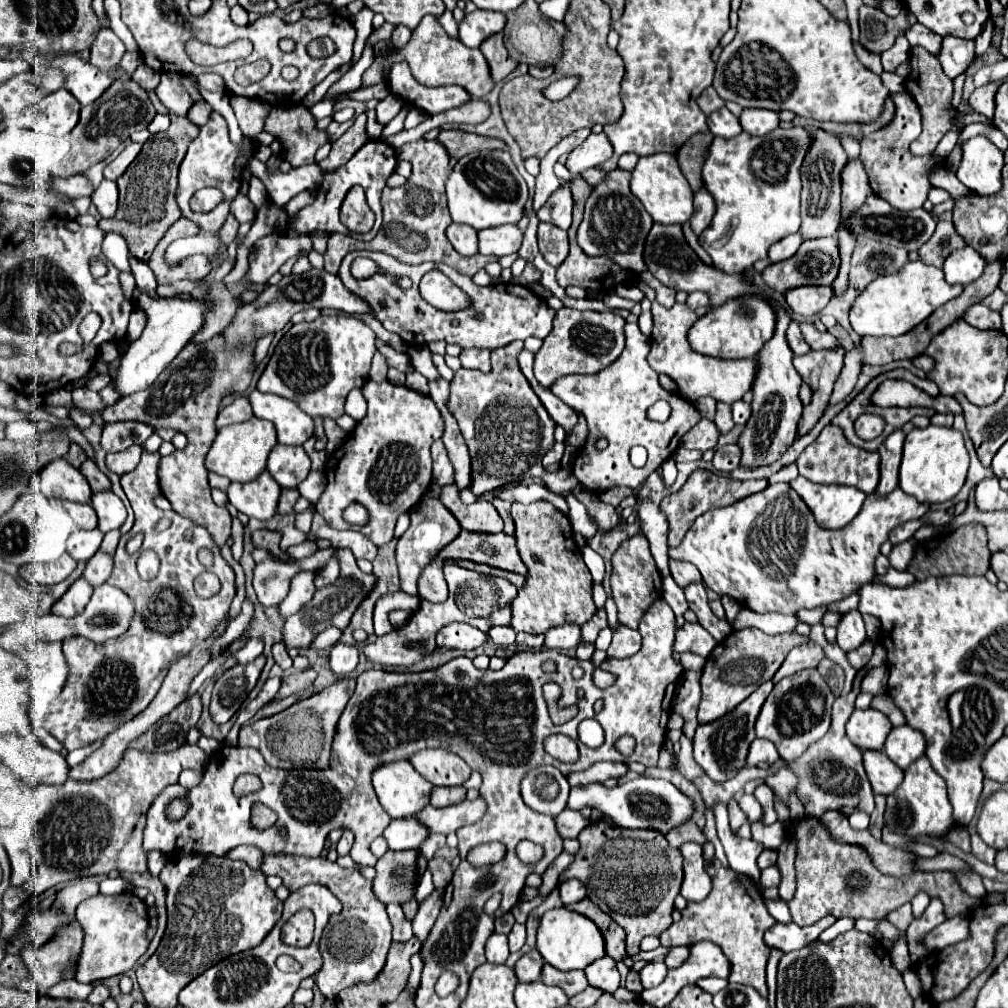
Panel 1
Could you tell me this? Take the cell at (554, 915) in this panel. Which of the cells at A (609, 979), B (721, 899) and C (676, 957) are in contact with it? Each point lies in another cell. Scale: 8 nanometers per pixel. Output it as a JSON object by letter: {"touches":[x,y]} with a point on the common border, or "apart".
{"A":{"touches":[595,960]},"B":"apart","C":"apart"}

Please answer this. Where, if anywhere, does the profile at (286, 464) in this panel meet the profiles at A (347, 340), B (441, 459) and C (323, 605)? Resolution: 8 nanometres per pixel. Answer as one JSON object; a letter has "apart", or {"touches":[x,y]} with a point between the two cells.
{"A":"apart","B":"apart","C":"apart"}

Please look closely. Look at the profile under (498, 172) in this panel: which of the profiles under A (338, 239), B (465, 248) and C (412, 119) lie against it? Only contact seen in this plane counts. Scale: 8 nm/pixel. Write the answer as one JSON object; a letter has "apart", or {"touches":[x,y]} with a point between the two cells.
{"A":{"touches":[446,197]},"B":{"touches":[467,225]},"C":"apart"}

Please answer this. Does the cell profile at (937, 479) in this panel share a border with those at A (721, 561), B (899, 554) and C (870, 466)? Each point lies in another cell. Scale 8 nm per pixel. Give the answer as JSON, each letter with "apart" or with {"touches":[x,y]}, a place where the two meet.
{"A":{"touches":[913,496]},"B":"apart","C":"apart"}

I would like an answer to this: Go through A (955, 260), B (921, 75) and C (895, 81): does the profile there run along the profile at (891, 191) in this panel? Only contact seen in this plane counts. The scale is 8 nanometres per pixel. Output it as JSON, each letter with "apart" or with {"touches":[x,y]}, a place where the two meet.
{"A":"apart","B":{"touches":[919,131]},"C":{"touches":[898,93]}}

